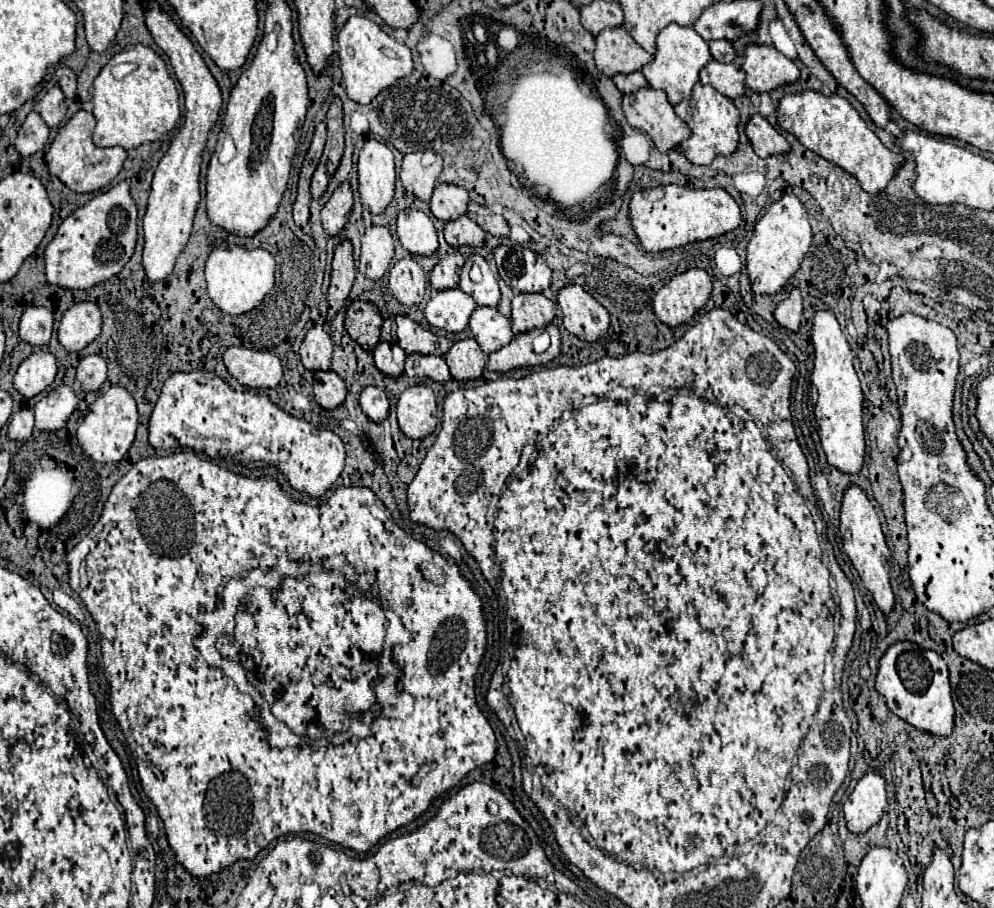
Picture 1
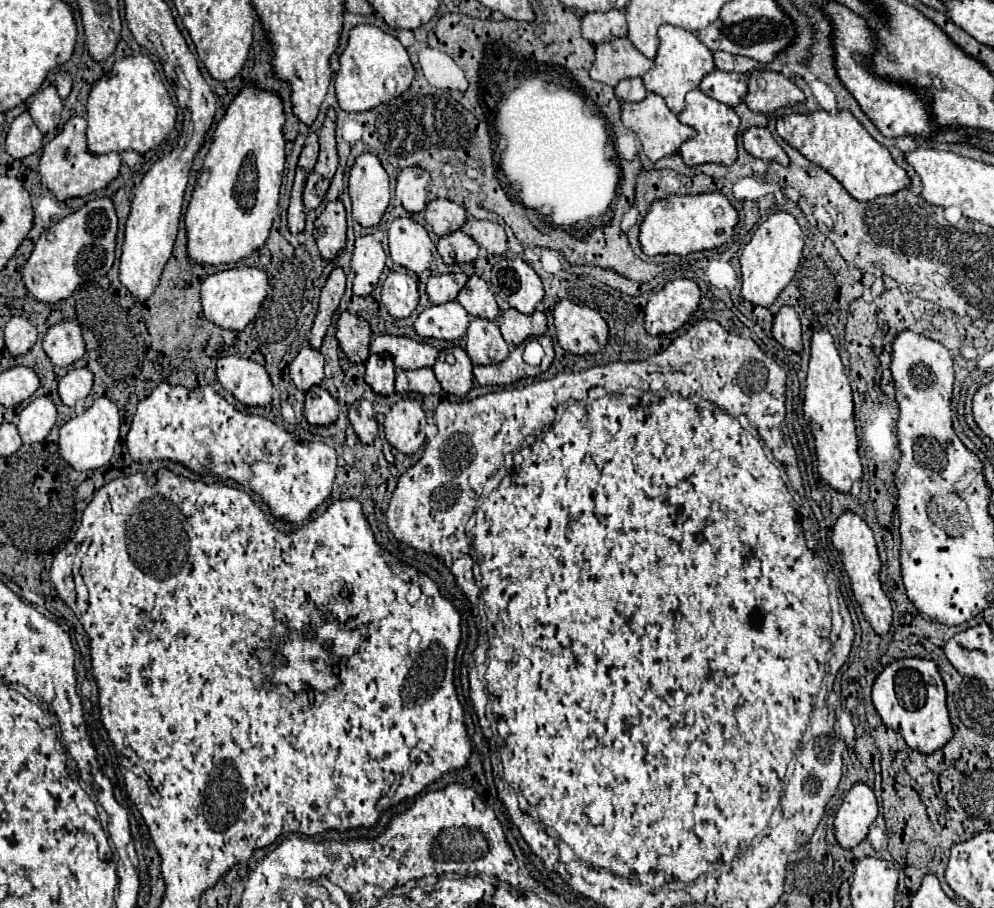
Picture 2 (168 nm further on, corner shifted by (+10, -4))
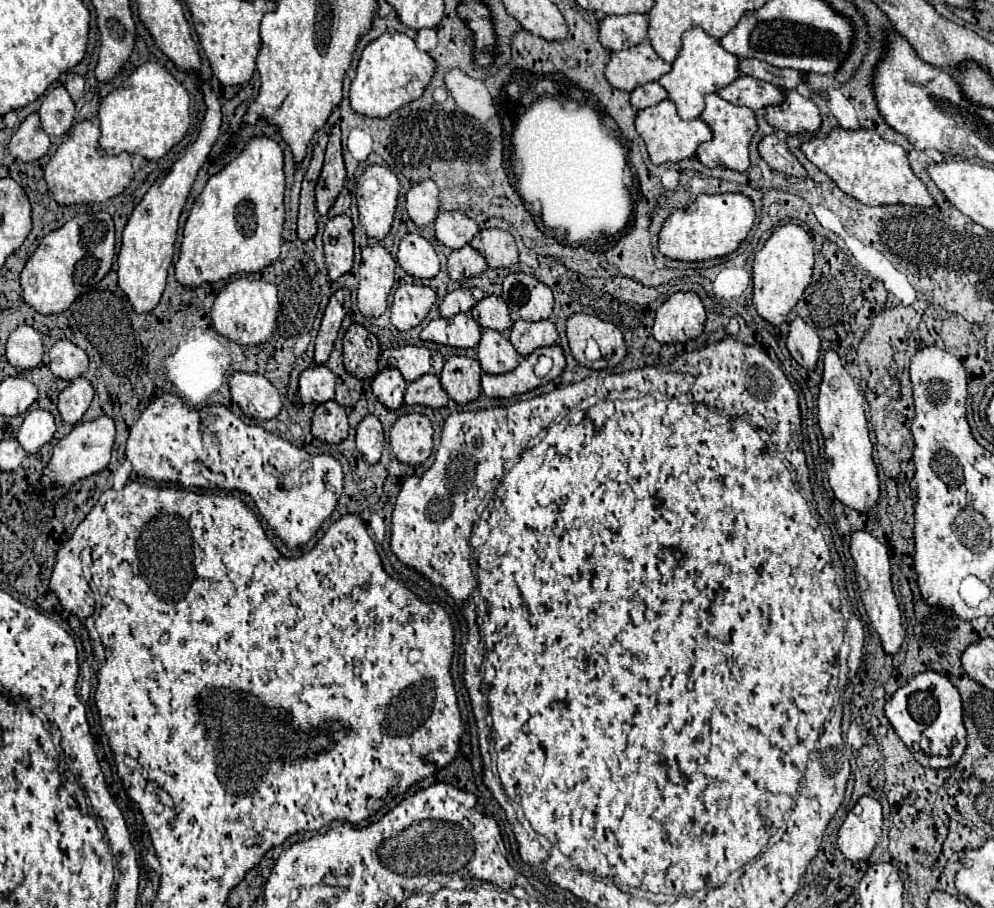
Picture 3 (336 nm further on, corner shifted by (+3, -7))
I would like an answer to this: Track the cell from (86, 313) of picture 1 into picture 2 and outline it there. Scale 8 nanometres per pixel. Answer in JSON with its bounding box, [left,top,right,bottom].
[42,322,84,366]

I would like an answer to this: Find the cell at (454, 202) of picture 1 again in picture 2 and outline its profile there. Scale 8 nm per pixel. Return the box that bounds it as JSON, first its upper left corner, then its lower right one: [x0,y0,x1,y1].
[424,198,466,236]

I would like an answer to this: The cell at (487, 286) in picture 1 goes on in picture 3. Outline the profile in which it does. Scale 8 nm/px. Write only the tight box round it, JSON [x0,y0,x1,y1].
[471,295,513,331]

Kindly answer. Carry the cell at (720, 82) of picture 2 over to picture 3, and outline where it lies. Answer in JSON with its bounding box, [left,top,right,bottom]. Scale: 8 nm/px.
[717,75,781,111]

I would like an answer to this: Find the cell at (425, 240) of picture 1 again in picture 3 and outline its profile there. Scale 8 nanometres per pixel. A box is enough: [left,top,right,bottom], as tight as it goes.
[397,233,439,279]

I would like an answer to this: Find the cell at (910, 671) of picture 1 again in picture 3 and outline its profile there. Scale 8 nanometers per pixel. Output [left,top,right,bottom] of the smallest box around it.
[885,671,965,769]

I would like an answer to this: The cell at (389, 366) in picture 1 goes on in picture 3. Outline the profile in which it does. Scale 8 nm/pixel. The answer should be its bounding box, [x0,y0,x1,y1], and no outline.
[373,367,407,409]

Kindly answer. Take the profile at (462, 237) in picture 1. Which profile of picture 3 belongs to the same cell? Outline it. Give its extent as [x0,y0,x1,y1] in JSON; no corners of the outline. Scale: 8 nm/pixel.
[447,245,487,281]

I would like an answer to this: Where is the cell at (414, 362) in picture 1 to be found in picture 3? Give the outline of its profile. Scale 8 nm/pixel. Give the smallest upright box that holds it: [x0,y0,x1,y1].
[405,375,449,407]

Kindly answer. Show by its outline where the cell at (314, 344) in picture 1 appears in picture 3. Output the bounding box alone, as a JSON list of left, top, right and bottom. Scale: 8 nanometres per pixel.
[299,365,335,405]

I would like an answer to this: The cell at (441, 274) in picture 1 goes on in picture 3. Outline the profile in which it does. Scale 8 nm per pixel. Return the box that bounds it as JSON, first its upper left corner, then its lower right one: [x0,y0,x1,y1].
[439,287,485,317]

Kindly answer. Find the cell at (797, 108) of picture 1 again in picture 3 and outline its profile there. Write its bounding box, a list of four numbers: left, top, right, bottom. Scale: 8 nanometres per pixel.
[801,127,933,207]

